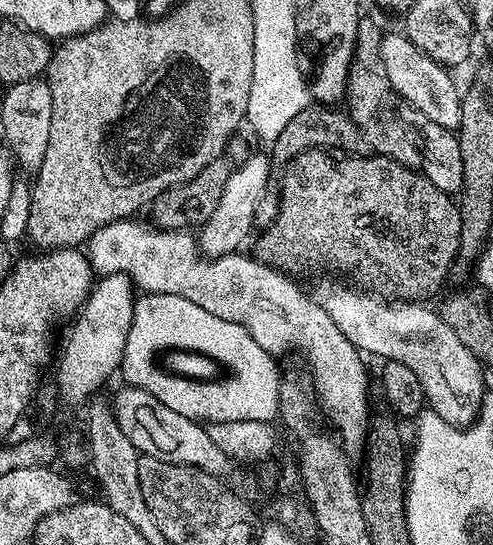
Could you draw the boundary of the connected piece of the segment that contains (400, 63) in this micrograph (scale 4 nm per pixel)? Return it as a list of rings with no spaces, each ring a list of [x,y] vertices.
[[[391,32],[385,33],[382,40],[382,61],[386,64],[386,76],[390,76],[390,84],[393,91],[397,95],[400,94],[405,103],[409,106],[413,106],[418,112],[422,112],[423,115],[428,116],[430,120],[434,120],[434,123],[440,124],[442,128],[456,132],[460,129],[460,100],[462,97],[461,91],[456,91],[456,82],[448,75],[449,71],[445,67],[441,66],[439,62],[433,60],[425,50],[420,49],[415,42],[412,41],[409,35],[403,32],[397,32],[397,34],[391,34]]]

